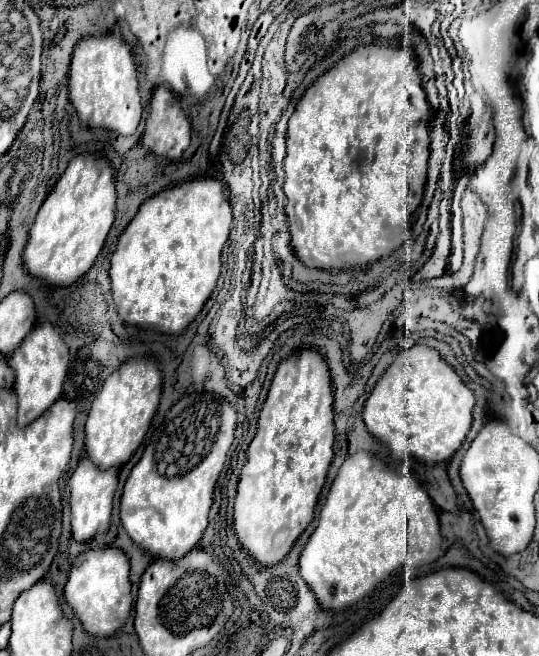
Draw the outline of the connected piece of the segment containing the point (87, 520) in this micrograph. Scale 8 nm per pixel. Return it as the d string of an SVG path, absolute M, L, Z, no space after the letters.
M83 457L69 479L69 503L71 503L71 527L75 541L89 541L97 533L105 533L109 529L111 519L111 503L117 489L117 467L99 469L91 463L89 457Z

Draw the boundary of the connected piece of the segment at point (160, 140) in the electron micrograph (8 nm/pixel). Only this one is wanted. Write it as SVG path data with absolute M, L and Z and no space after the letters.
M169 83L153 91L149 119L141 143L157 155L179 159L191 141L191 125L181 111L179 95Z

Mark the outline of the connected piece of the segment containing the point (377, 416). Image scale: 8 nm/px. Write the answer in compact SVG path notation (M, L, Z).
M413 345L403 349L377 381L365 401L363 421L367 431L389 447L394 459L405 461L412 457L425 463L441 463L451 459L465 441L475 401L475 393L441 359L437 349Z

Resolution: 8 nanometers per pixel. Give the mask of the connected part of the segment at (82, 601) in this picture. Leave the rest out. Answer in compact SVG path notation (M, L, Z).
M117 547L89 549L81 553L69 573L65 585L65 599L81 619L83 629L95 637L113 635L129 617L131 611L131 583L129 583L129 561Z

